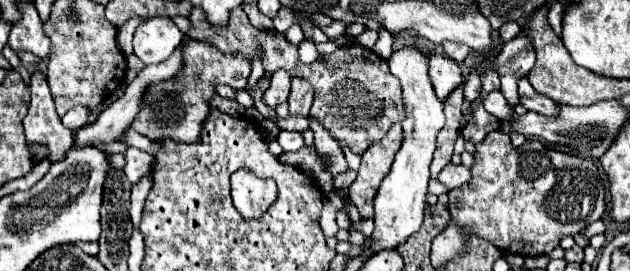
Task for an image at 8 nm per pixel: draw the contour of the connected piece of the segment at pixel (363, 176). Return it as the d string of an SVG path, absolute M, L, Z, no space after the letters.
M395 124L381 142L371 144L367 152L361 154L361 166L357 170L355 182L349 186L349 198L363 218L373 218L373 198L381 180L391 170L393 158L401 148L401 140L401 124Z

